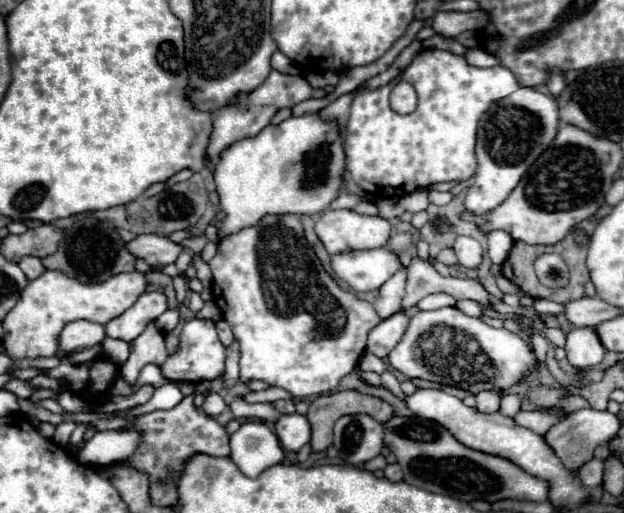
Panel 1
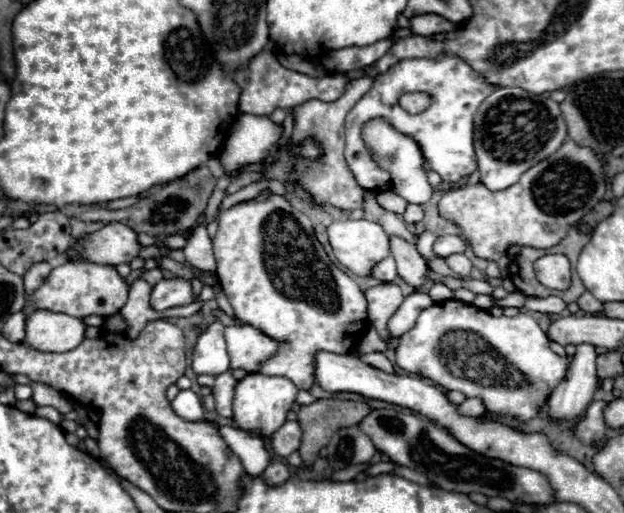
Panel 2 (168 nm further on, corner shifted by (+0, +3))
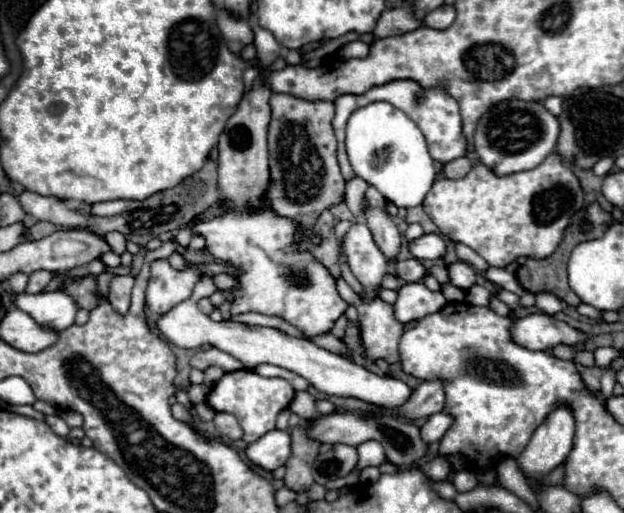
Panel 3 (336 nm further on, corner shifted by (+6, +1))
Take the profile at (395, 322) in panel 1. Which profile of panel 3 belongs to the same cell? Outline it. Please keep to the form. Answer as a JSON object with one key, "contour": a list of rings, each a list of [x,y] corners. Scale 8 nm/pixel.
{"contour":[[[422,282],[404,284],[398,290],[398,300],[394,304],[396,320],[402,324],[420,320],[428,314],[434,314],[446,306],[446,298],[440,292],[428,290]]]}

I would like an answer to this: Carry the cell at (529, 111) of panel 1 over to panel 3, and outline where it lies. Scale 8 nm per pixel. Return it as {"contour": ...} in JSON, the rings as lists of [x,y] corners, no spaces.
{"contour":[[[508,100],[492,106],[480,118],[474,134],[474,146],[480,162],[484,162],[496,174],[506,176],[506,174],[536,168],[548,154],[554,152],[558,132],[560,132],[558,118],[552,116],[542,106],[542,102]]]}

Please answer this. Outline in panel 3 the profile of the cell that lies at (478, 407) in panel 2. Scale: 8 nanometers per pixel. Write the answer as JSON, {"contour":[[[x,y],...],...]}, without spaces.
{"contour":[[[444,412],[432,414],[424,422],[424,426],[420,428],[422,430],[422,442],[426,442],[426,444],[438,442],[444,436],[444,432],[450,428],[450,424],[452,424],[452,418],[448,414],[444,414]]]}

